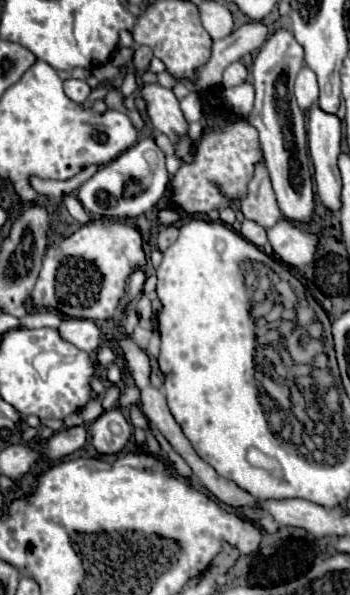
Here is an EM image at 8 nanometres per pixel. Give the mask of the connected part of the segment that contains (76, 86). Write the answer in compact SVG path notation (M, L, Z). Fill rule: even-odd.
M66 80L64 82L64 92L66 96L72 100L72 102L78 102L78 104L84 104L88 94L90 94L90 86L84 82L84 80Z

